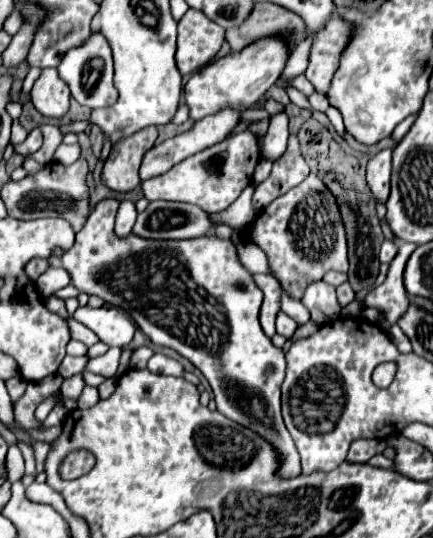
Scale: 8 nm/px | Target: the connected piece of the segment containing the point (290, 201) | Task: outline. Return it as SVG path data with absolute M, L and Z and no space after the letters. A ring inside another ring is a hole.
M309 174L307 180L303 180L297 188L291 188L287 194L275 198L269 206L265 206L257 214L255 222L249 226L249 232L245 228L241 234L243 240L247 240L249 236L249 242L257 244L267 254L269 272L279 280L283 290L295 300L301 300L305 288L311 282L321 280L325 272L329 270L347 272L349 268L347 236L337 200L333 192L323 184L323 180L317 178L317 174ZM301 202L303 202L303 230L299 234L299 230L291 228L291 220ZM301 236L303 242L297 240Z

